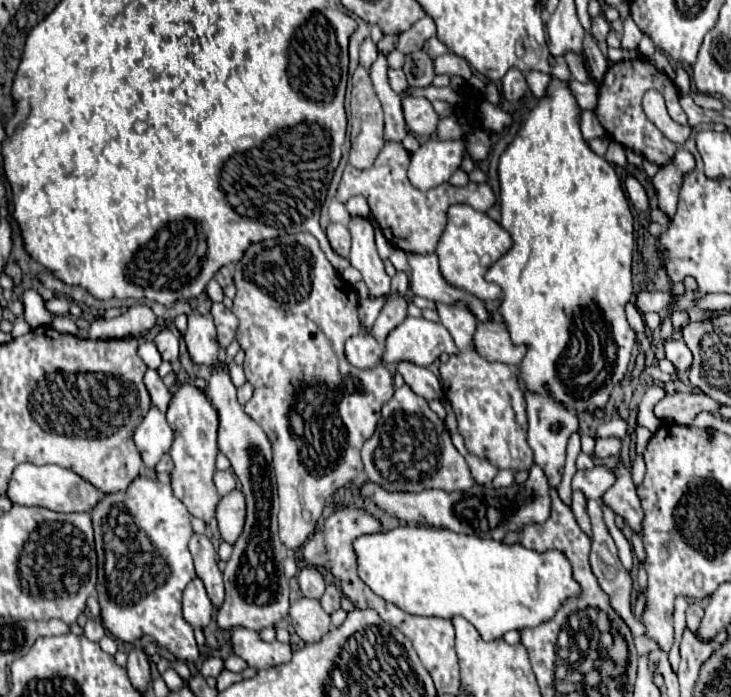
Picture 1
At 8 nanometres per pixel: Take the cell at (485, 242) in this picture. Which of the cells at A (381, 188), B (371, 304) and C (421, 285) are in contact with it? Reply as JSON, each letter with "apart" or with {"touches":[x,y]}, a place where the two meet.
{"A":{"touches":[446,218]},"B":"apart","C":{"touches":[453,284]}}

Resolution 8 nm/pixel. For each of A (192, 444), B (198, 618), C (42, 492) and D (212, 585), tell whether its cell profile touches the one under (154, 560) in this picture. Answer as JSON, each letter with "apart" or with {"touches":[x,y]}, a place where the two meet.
{"A":{"touches":[180,500]},"B":{"touches":[181,606]},"C":{"touches":[97,503]},"D":{"touches":[191,554]}}

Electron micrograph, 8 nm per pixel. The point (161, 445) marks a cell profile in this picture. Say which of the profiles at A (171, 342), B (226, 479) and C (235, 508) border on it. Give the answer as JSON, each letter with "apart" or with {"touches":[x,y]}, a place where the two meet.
{"A":"apart","B":"apart","C":"apart"}

